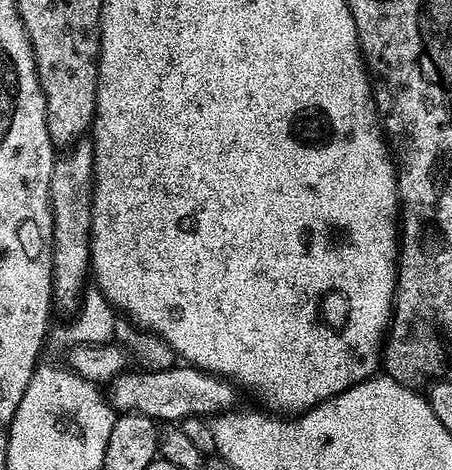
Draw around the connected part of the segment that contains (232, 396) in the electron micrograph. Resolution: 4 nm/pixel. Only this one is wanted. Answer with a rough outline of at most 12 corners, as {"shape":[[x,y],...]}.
{"shape":[[192,366],[116,376],[118,413],[158,422],[219,416],[238,389]]}

